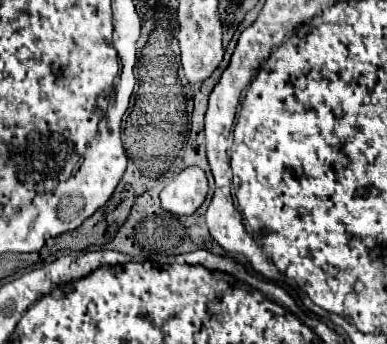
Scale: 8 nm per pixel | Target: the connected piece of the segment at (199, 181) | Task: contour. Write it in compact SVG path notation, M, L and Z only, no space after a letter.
M185 168L161 190L161 208L175 216L193 214L207 196L207 176L201 168Z

